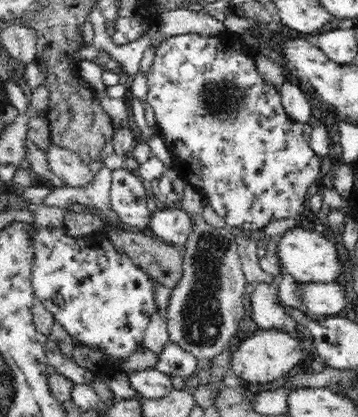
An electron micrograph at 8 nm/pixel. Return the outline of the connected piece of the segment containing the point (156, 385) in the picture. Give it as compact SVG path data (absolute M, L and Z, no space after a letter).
M157 369L129 372L127 384L137 392L137 397L141 400L161 400L171 392L169 376Z

